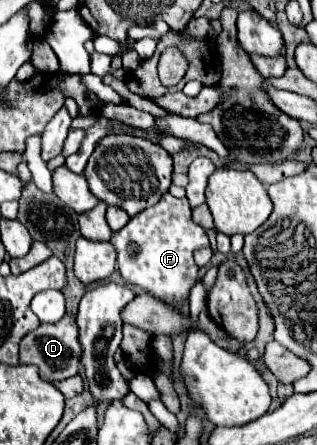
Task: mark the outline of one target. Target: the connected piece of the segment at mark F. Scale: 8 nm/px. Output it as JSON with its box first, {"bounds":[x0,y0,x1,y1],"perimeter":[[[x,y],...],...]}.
{"bounds":[110,193,208,309],"perimeter":[[[166,193],[156,205],[134,215],[126,227],[110,239],[118,253],[118,269],[126,283],[146,289],[154,297],[180,309],[184,297],[198,281],[198,265],[192,259],[194,249],[208,247],[208,237],[202,227],[192,221],[188,199],[176,199]]]}

